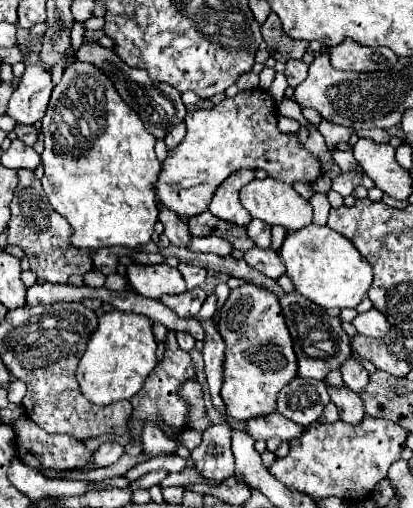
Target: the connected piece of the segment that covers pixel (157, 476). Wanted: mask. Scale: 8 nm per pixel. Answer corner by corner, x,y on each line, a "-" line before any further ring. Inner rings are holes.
165,470
147,472
147,474
145,474
145,476
141,476
139,480
135,480
135,482
129,482
127,490
131,490
131,492
135,492
135,490
139,490
139,488
145,488
145,490
149,490
153,484
159,484
159,482
161,482
165,476
167,476
167,472
165,472

